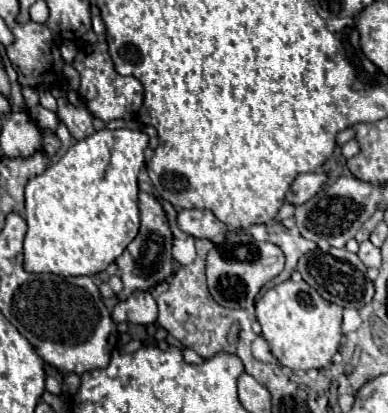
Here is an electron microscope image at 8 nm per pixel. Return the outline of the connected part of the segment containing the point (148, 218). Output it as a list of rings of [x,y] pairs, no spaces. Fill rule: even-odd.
[[[140,193],[138,205],[140,205],[140,233],[116,259],[124,281],[124,291],[118,295],[120,299],[126,299],[132,291],[152,289],[158,281],[170,279],[172,273],[178,269],[178,263],[172,257],[172,231],[168,227],[162,205],[148,193]]]

